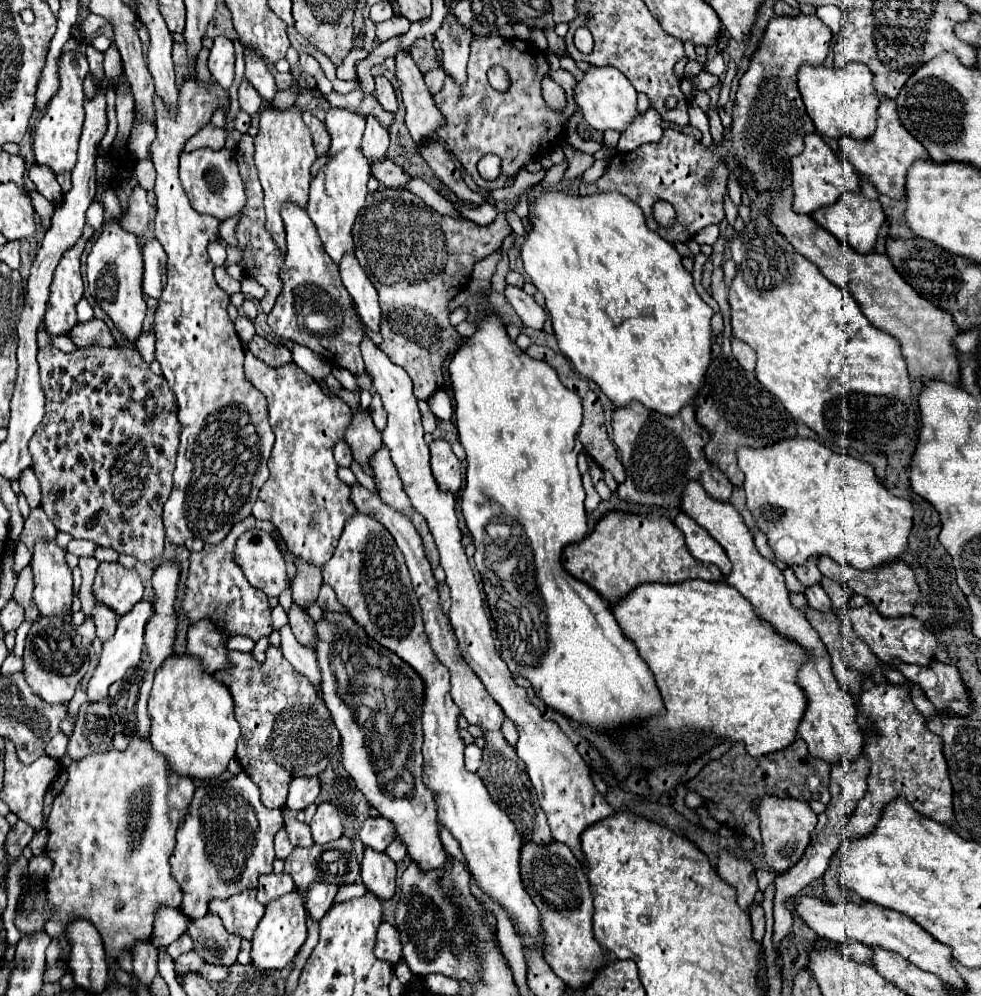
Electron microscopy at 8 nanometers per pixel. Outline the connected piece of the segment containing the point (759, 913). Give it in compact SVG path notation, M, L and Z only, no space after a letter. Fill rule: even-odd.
M759 903L751 905L751 921L753 921L753 939L761 945L763 935L765 935L765 919L763 919L763 909Z

